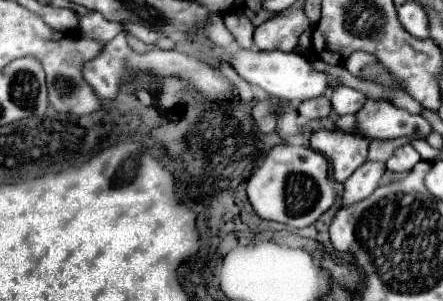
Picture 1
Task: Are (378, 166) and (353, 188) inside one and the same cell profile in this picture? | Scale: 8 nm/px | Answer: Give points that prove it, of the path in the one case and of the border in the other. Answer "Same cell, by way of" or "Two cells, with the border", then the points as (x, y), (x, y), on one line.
Same cell, by way of (365, 181), (354, 186)

